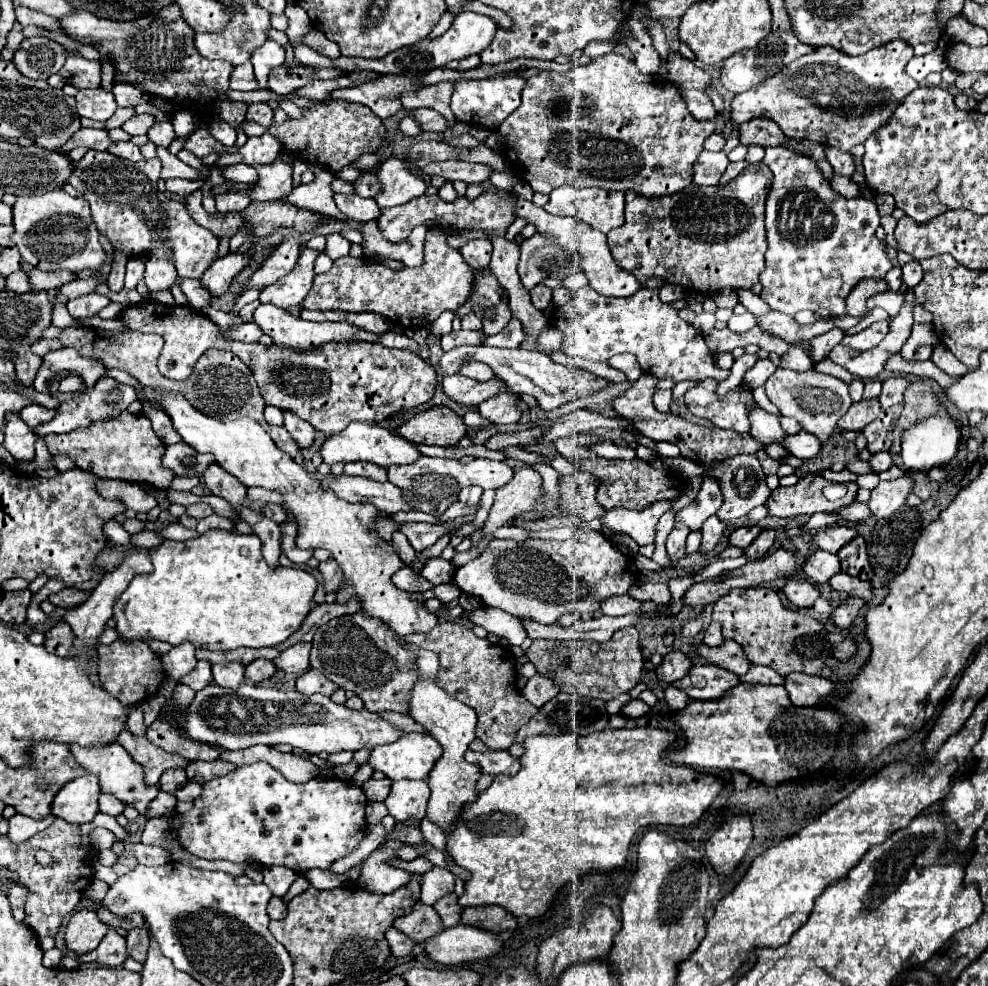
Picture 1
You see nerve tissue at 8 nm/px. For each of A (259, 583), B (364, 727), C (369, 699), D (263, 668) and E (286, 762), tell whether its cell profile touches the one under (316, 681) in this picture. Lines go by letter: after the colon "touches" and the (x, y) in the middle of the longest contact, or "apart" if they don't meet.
A: apart
B: touches (312, 693)
C: touches (325, 675)
D: apart
E: apart

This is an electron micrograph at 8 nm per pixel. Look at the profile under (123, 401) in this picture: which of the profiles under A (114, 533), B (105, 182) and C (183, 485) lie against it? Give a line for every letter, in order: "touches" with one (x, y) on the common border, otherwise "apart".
A: apart
B: apart
C: apart

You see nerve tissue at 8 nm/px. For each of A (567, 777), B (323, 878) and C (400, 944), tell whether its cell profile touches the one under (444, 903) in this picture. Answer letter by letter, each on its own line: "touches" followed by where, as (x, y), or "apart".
A: touches (458, 903)
B: apart
C: apart

